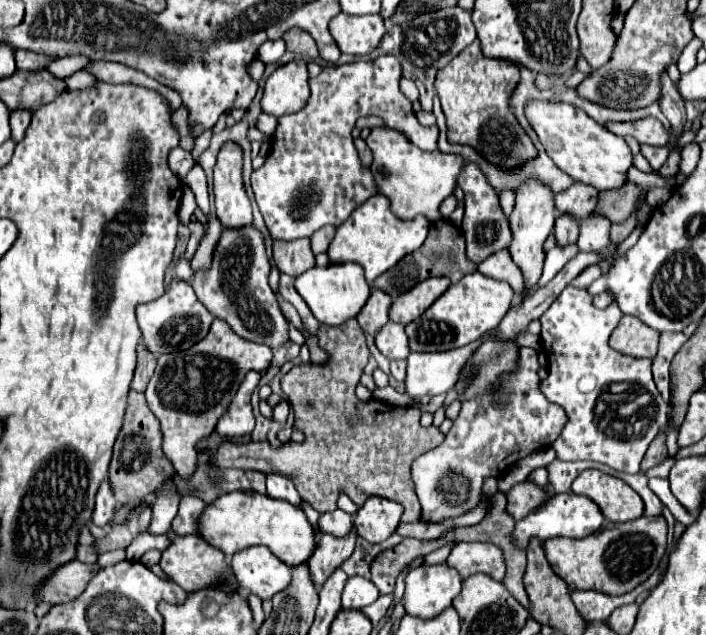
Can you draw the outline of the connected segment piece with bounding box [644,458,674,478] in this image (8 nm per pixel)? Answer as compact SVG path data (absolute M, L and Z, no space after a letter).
M666 458L662 464L658 464L658 466L650 468L650 470L648 470L648 472L644 472L644 474L646 474L648 478L652 478L652 476L662 476L662 478L666 478L672 466L674 466L674 458Z

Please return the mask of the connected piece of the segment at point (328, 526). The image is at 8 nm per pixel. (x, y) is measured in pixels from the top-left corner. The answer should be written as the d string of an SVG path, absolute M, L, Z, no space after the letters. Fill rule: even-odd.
M332 510L332 512L322 512L318 518L316 528L322 534L332 534L332 536L346 536L352 530L352 516L346 514L344 510Z

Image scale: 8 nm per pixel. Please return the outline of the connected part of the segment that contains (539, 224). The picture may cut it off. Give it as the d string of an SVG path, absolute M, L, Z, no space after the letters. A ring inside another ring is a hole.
M524 180L520 184L520 190L516 192L516 204L510 214L510 226L512 226L512 244L510 244L510 256L518 264L518 268L524 274L526 288L534 290L536 282L542 274L542 264L544 264L544 240L554 228L556 220L556 208L552 208L552 192L540 184L540 180Z

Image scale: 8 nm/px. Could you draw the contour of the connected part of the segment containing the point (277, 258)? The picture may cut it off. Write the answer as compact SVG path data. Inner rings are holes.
M310 238L300 240L274 240L274 262L280 272L300 276L304 270L314 268L314 252L310 250Z

